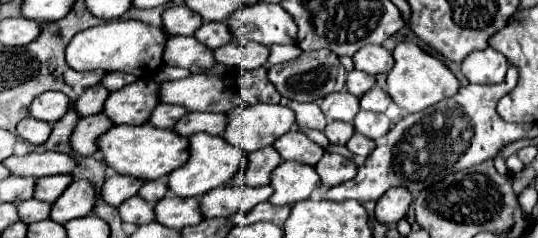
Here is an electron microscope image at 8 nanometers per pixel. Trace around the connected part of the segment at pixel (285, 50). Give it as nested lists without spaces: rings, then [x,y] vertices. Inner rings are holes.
[[[275,44],[269,48],[269,60],[265,64],[265,68],[271,68],[275,64],[283,64],[287,60],[295,60],[297,56],[301,56],[301,48],[297,44]]]

